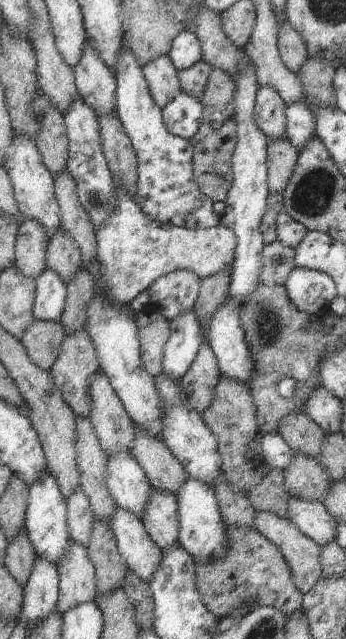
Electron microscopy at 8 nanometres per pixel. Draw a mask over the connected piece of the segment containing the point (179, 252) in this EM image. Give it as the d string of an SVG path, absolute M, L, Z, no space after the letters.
M116 186L117 208L104 222L104 226L96 232L97 260L100 265L100 284L106 293L106 300L111 305L129 307L131 301L137 298L153 284L159 277L169 273L177 273L178 270L194 272L200 279L206 279L222 268L233 264L237 239L235 233L223 224L208 229L188 229L172 224L161 225L153 222L137 206L133 197L123 192Z

